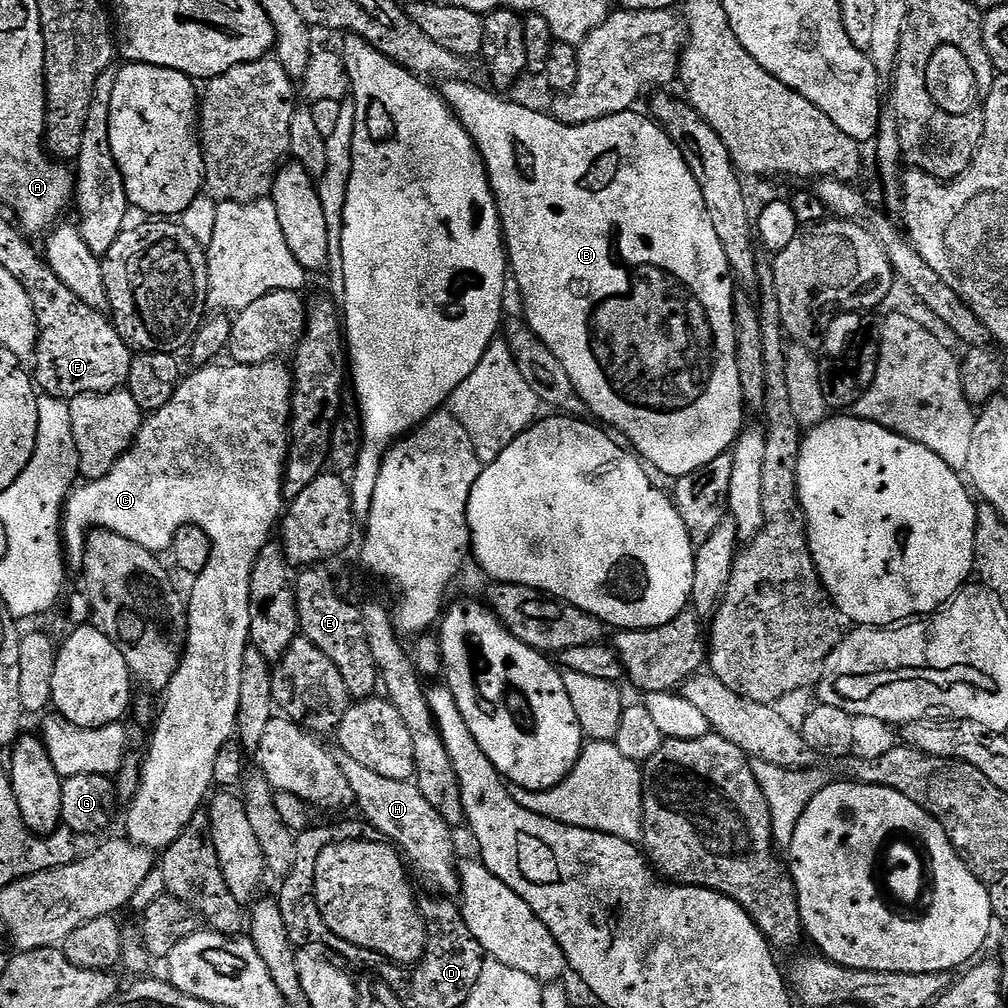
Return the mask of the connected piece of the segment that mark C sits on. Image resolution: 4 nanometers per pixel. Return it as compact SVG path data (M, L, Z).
M261 366L255 370L244 370L240 372L208 372L205 376L197 378L193 384L185 383L177 392L171 402L162 411L155 413L152 420L147 421L146 426L141 427L139 436L136 437L131 449L121 456L109 476L93 479L91 482L84 482L73 491L68 497L68 502L64 507L62 517L62 539L64 551L69 565L83 565L84 554L93 530L103 530L114 534L142 546L146 550L157 554L164 554L171 549L176 542L176 535L184 528L200 528L210 538L212 543L212 562L208 569L198 577L196 584L196 597L187 601L188 609L188 641L184 647L184 655L181 659L178 670L168 689L164 702L164 713L155 721L156 733L152 736L152 746L148 750L148 761L142 764L140 774L140 789L131 801L132 810L128 814L128 836L127 839L137 847L145 851L164 852L167 851L180 836L189 831L192 819L196 816L196 811L205 807L214 785L214 762L218 762L218 754L223 748L229 747L230 741L237 735L236 719L238 718L239 699L241 697L242 668L243 660L250 649L250 580L252 571L256 565L256 560L260 557L260 552L273 539L272 531L277 531L282 520L282 513L285 511L286 497L284 494L284 481L286 479L286 469L288 467L288 449L290 447L290 425L292 422L292 387L294 376L291 371L283 372L277 366Z

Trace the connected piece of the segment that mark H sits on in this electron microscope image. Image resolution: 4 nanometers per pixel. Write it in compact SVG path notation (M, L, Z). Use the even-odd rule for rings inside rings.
M344 756L341 761L339 761L338 767L342 773L343 783L346 785L346 788L346 783L348 783L348 788L350 791L352 791L352 796L354 799L356 799L356 804L358 807L360 807L361 814L364 815L365 818L368 819L369 822L372 823L373 826L376 827L382 835L385 836L385 838L383 837L383 839L387 841L389 845L395 846L397 849L399 849L399 851L402 853L403 859L407 861L407 863L411 865L412 868L413 866L416 867L417 874L420 875L421 878L424 879L425 882L433 888L434 891L445 892L446 895L454 895L455 897L457 893L461 891L461 885L460 873L458 871L458 859L456 860L456 844L454 841L452 841L452 833L454 833L453 829L450 827L450 825L447 824L446 821L441 819L441 817L439 816L439 812L436 811L430 803L426 802L426 798L424 798L423 794L420 793L417 785L412 782L400 783L394 782L393 780L390 780L388 778L382 778L381 776L374 774L372 770L366 770L366 766L358 766L358 762L354 762L354 758L350 758L349 756Z

